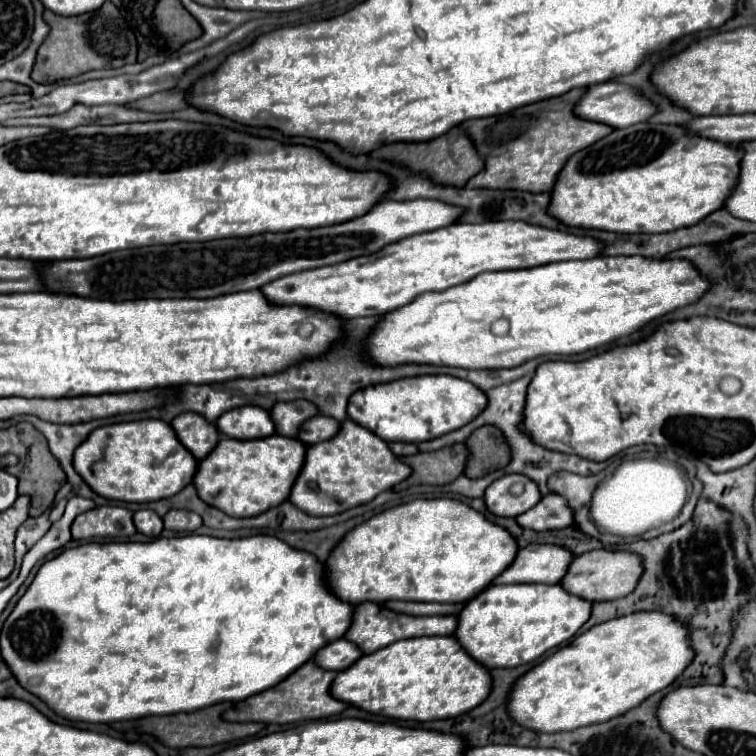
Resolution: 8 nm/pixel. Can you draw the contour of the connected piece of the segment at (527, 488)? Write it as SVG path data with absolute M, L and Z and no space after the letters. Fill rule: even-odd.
M507 474L503 478L497 478L493 484L487 486L487 490L483 494L487 510L495 516L505 516L505 518L517 518L519 514L533 508L539 502L539 498L541 498L541 494L535 488L535 482L527 480L527 476L519 476L519 474ZM515 482L523 484L523 492L517 496L513 496L509 492L509 486Z

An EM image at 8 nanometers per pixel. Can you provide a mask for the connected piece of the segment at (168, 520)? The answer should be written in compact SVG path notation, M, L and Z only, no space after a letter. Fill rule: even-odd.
M169 510L163 518L167 530L175 532L193 532L201 526L201 516L189 510Z

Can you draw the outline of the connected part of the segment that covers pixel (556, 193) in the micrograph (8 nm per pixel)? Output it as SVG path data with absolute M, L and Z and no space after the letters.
M639 122L627 128L615 128L595 144L575 152L551 190L547 214L561 224L585 230L605 230L619 234L661 234L673 232L703 220L703 216L723 208L739 176L737 144L719 144L691 136L677 124Z

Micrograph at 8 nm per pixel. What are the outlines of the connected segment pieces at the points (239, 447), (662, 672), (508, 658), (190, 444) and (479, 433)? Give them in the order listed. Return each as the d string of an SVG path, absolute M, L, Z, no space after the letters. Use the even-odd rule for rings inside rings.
M279 434L259 440L221 438L217 448L199 464L193 484L203 502L223 510L225 514L237 518L257 516L289 498L291 486L305 464L305 452L305 442L283 438Z
M635 612L635 616L621 616L579 634L571 644L559 648L555 654L525 672L525 676L521 676L511 688L507 712L519 726L547 734L607 722L639 706L653 692L667 688L683 668L687 668L687 660L691 660L691 646L687 644L687 632L679 628L679 620L671 620L661 612Z
M497 584L469 600L457 616L455 638L487 670L513 668L541 658L547 650L573 638L591 616L587 600L567 596L559 584Z
M197 412L179 414L171 422L171 426L175 428L175 434L181 440L181 444L189 448L197 460L203 460L221 438L217 426L205 420L203 416L199 416Z
M481 426L469 436L467 446L471 448L471 460L465 476L469 478L487 476L497 468L505 468L511 460L511 448L497 426Z

